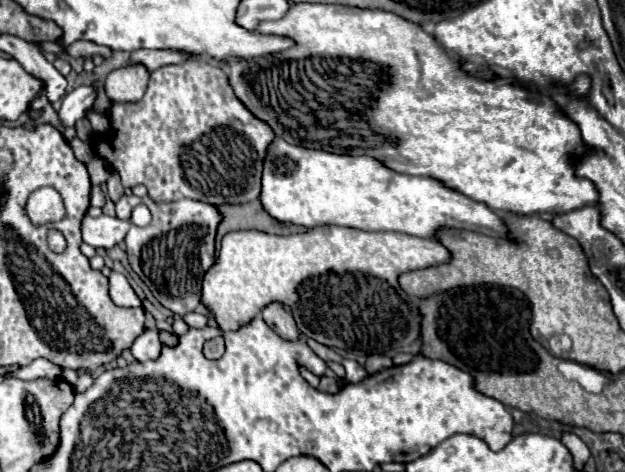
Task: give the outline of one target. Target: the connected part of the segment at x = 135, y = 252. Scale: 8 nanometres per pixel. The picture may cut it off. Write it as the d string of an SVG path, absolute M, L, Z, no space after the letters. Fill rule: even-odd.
M134 194L122 196L116 202L116 214L130 220L132 210L144 204L152 210L148 226L130 226L126 234L126 254L132 270L144 280L156 300L174 314L186 316L200 304L200 280L216 260L216 232L220 224L220 210L212 204L198 200L178 200L170 204L156 204L150 196L138 198Z

